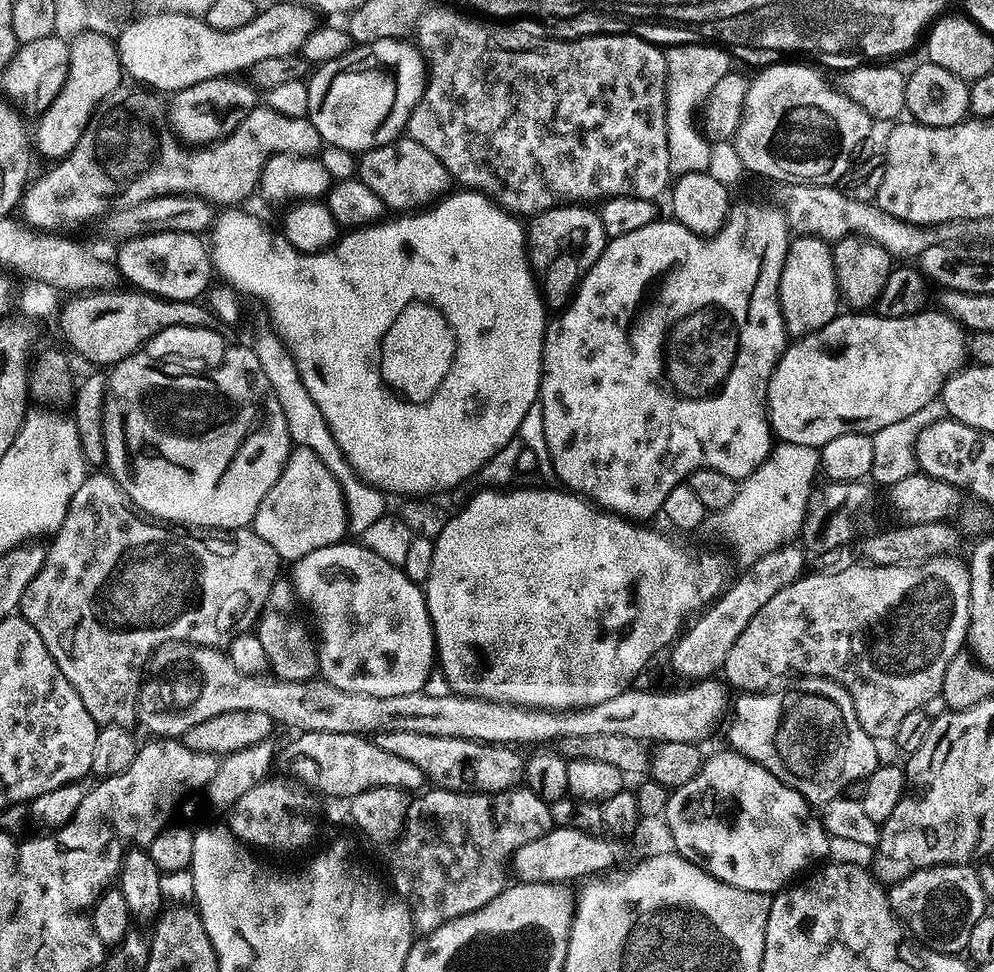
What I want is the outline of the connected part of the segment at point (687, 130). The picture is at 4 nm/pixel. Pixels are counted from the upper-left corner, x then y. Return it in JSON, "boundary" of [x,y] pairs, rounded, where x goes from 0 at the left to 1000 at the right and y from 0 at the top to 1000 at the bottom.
{"boundary":[[[716,43],[680,45],[669,52],[672,68],[672,101],[670,103],[670,150],[674,154],[674,175],[677,182],[694,177],[710,177],[717,171],[716,152],[712,141],[702,127],[714,93],[737,69],[733,50]]]}

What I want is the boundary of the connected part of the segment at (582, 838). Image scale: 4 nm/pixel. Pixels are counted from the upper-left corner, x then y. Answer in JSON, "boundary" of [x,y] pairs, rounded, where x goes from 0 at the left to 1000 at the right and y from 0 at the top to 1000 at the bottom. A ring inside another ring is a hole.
{"boundary":[[[555,851],[545,862],[537,862],[537,866],[529,866],[525,874],[517,882],[520,906],[528,909],[561,909],[567,905],[584,905],[608,899],[611,893],[616,893],[620,885],[628,881],[628,872],[623,863],[613,862],[608,858],[573,854],[572,852]],[[600,897],[600,898],[599,898]],[[587,901],[592,901],[588,902]]]}

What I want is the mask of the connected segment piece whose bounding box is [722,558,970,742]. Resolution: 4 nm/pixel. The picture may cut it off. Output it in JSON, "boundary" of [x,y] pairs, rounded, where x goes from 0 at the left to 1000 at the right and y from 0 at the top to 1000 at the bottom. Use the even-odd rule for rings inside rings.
{"boundary":[[[954,574],[937,576],[934,580],[927,580],[925,584],[902,584],[900,586],[878,586],[872,579],[864,578],[858,584],[849,584],[845,593],[816,593],[810,591],[805,593],[795,603],[783,607],[759,636],[755,636],[755,644],[742,652],[742,660],[738,660],[734,673],[730,674],[730,679],[726,686],[726,695],[729,701],[745,713],[768,712],[780,700],[785,700],[788,695],[796,697],[798,693],[805,695],[834,695],[835,699],[841,700],[847,707],[857,715],[859,730],[863,735],[863,743],[867,743],[867,751],[875,755],[878,761],[882,763],[900,762],[903,755],[903,747],[918,733],[922,733],[934,726],[938,719],[946,716],[946,707],[948,698],[952,698],[952,685],[956,685],[956,677],[960,677],[964,670],[962,664],[962,650],[966,652],[973,651],[976,640],[976,599],[969,587],[961,588],[958,585],[959,577]]]}

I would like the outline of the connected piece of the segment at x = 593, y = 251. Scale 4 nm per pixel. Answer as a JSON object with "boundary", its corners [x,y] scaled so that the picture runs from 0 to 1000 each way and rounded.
{"boundary":[[[571,208],[540,218],[530,231],[531,271],[552,318],[565,319],[570,315],[584,287],[591,282],[594,274],[598,274],[598,270],[602,270],[606,257],[612,252],[614,245],[608,236],[607,221],[596,214],[599,213]]]}

